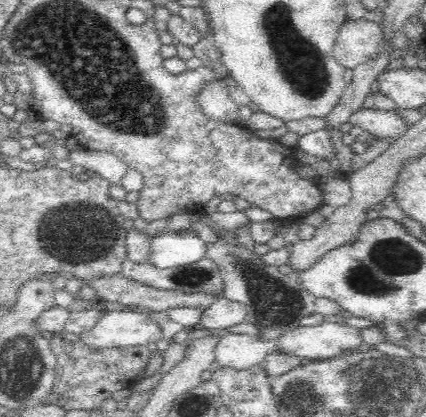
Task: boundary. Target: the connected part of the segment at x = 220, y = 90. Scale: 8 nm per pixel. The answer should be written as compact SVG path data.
M221 77L203 88L199 101L201 101L207 115L217 117L217 119L229 119L231 122L243 123L240 120L240 106L229 95L229 90L221 81Z

